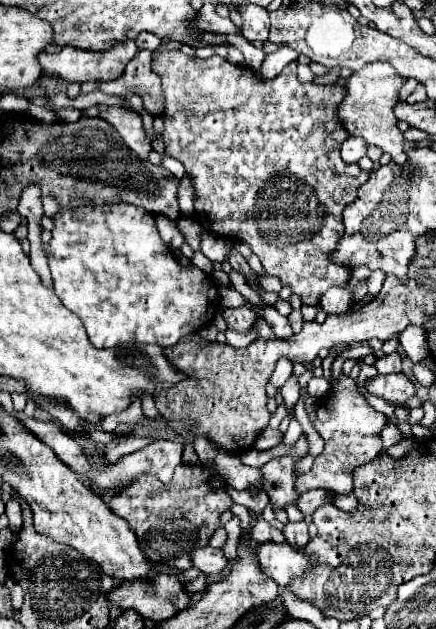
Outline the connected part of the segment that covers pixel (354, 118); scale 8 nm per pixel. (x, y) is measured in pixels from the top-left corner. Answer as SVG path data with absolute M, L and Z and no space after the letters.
M370 63L362 67L362 71L356 71L352 77L346 79L348 93L338 107L338 117L350 135L358 135L366 139L368 145L380 147L384 153L392 155L394 163L398 165L406 163L406 145L404 145L404 135L398 129L394 107L400 103L398 93L404 83L406 79L400 77L394 71L394 67L390 67L390 63Z

